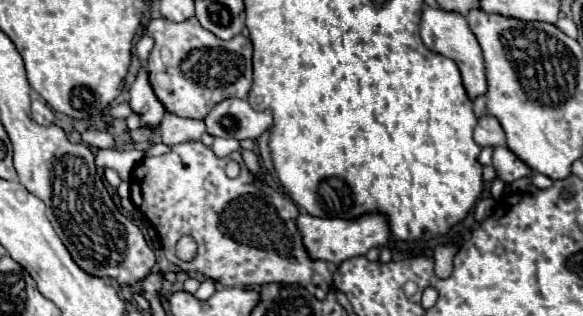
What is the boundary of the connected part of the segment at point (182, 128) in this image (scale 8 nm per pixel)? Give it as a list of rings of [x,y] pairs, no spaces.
[[[166,112],[158,132],[162,136],[162,142],[166,146],[188,142],[188,140],[198,140],[206,132],[206,124],[202,120],[192,120],[192,118],[182,118],[174,112]]]

